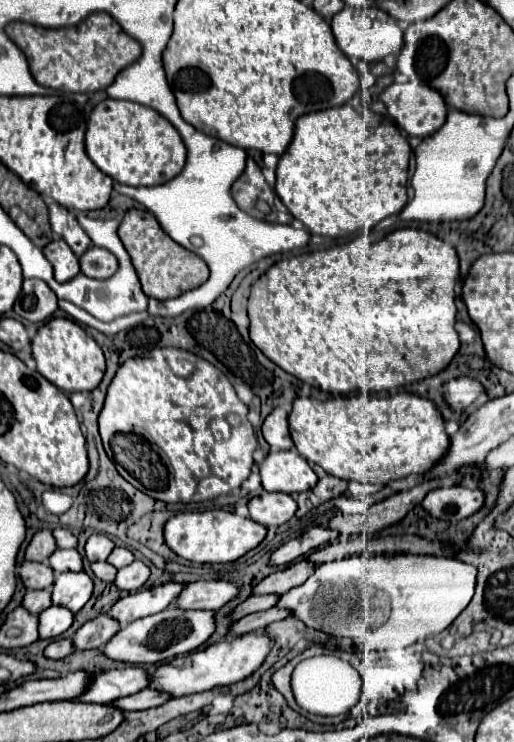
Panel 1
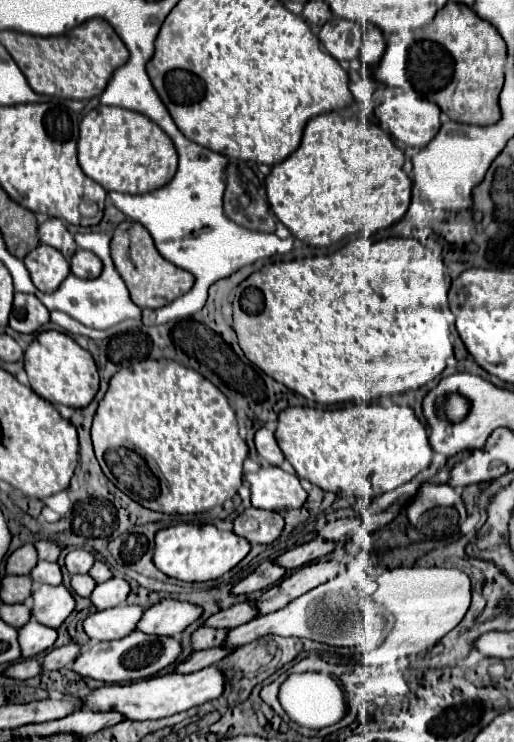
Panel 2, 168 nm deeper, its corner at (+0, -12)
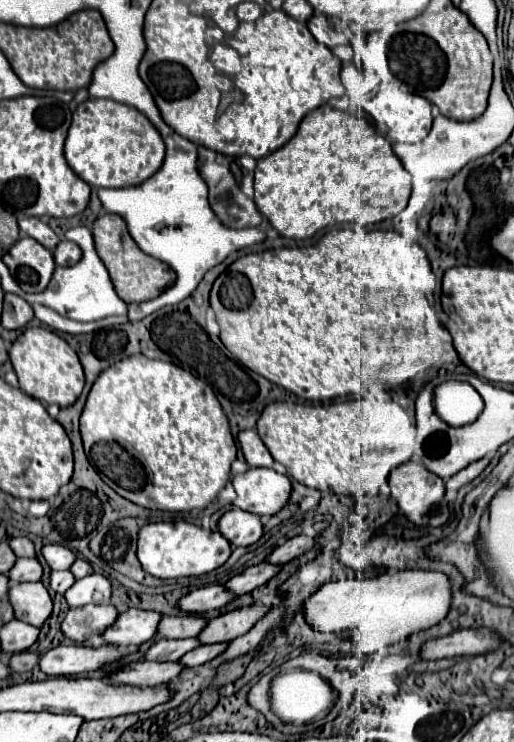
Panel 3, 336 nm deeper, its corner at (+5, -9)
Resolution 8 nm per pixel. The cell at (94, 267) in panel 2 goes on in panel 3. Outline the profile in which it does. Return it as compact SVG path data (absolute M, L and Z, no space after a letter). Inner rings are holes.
M62 239L56 249L54 249L54 263L56 265L76 265L76 261L80 261L80 247L68 239Z

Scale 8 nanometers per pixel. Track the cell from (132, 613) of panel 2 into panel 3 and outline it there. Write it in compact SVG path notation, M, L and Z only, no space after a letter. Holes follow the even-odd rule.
M108 603L104 605L84 605L76 609L68 609L66 617L60 623L60 631L66 639L74 643L82 643L86 639L92 639L104 631L116 619L118 611Z

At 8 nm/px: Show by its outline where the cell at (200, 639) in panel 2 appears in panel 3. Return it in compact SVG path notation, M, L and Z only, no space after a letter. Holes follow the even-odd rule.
M156 639L152 647L144 653L146 661L178 661L184 653L196 647L196 639L176 639L176 641L166 641L166 639Z

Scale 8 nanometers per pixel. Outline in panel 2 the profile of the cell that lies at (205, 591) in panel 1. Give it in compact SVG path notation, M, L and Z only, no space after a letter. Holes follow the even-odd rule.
M161 600L141 618L137 630L163 636L179 636L189 624L197 622L203 616L203 608L183 600Z

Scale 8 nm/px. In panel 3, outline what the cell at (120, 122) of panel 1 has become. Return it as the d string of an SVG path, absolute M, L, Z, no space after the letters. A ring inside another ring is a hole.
M86 99L72 115L64 157L90 187L132 187L152 177L164 161L164 141L138 109L112 99Z

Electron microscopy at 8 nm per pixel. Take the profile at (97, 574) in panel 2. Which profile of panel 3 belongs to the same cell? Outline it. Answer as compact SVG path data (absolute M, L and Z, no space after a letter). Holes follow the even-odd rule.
M78 557L78 559L72 563L70 573L72 573L76 579L80 579L80 577L84 577L84 575L92 573L92 567L90 567L90 563L88 563L86 559L80 559L80 557Z

